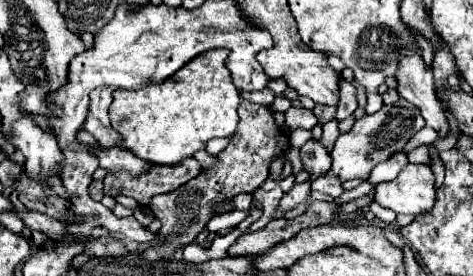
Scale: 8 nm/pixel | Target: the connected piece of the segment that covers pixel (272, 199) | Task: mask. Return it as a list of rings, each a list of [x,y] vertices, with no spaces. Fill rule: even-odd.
[[[274,188],[270,192],[264,192],[258,189],[253,193],[253,198],[262,203],[263,214],[258,221],[250,226],[248,232],[254,232],[262,229],[273,219],[274,212],[278,207],[282,196],[283,192],[280,188]]]

